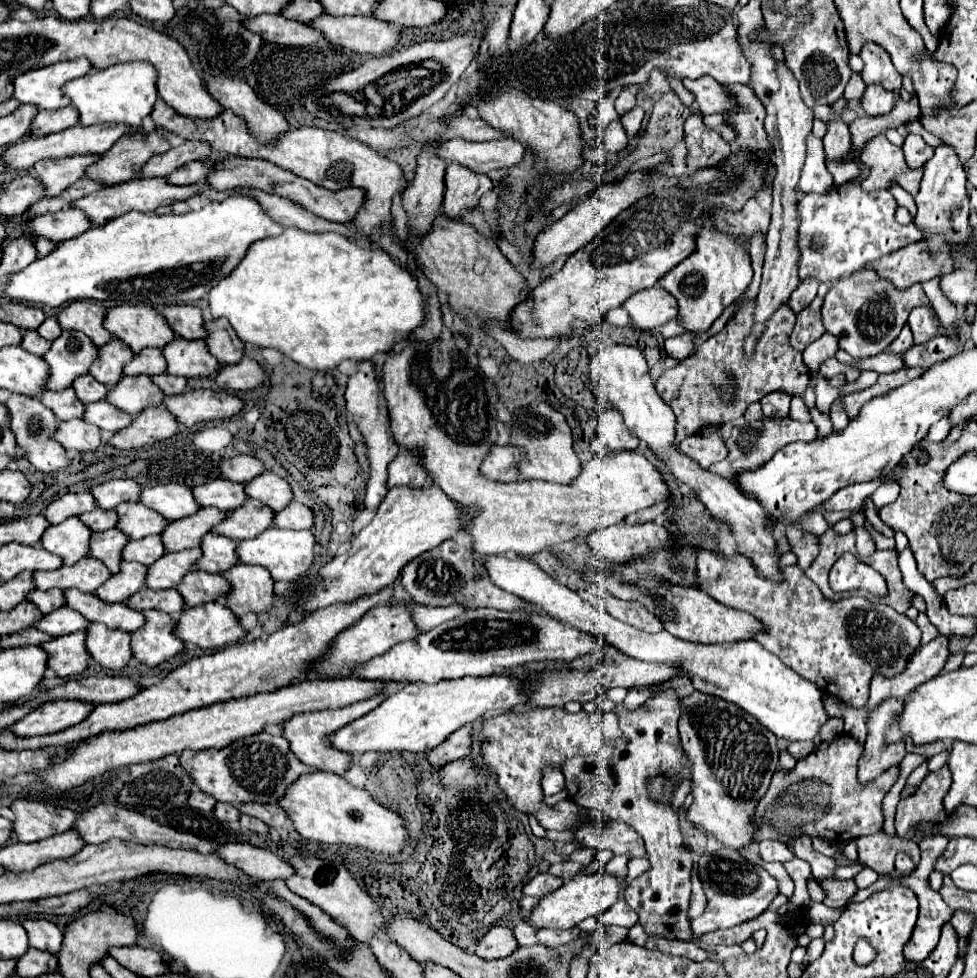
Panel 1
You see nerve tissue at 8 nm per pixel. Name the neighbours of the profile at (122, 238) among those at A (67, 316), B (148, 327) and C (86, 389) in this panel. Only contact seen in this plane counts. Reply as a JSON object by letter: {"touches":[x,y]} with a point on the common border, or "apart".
{"A":{"touches":[78,299]},"B":{"touches":[139,304]},"C":"apart"}

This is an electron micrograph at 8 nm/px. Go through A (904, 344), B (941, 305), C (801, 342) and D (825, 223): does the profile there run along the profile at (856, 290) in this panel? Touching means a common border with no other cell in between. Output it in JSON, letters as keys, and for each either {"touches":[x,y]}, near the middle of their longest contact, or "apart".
{"A":{"touches":[898,334]},"B":{"touches":[925,294]},"C":{"touches":[820,315]},"D":{"touches":[850,273]}}

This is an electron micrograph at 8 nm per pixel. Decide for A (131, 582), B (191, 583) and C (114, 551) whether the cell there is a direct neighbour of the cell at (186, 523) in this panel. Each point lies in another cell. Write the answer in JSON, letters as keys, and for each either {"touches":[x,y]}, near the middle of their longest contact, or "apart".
{"A":"apart","B":"apart","C":"apart"}

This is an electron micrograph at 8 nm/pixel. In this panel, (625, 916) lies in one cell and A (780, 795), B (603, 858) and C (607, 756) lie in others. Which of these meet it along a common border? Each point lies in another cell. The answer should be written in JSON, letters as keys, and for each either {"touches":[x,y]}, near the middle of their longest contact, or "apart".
{"A":"apart","B":"apart","C":{"touches":[631,908]}}

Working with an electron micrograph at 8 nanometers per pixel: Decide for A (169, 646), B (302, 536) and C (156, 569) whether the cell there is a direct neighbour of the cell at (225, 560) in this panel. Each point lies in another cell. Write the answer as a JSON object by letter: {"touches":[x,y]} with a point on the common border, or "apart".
{"A":"apart","B":{"touches":[235,554]},"C":{"touches":[198,557]}}

